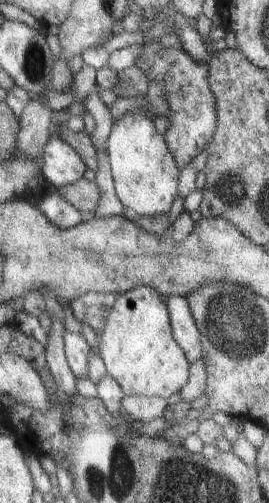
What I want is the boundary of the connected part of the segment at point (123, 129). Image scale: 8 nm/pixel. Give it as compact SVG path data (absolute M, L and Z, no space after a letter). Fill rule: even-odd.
M126 111L110 128L105 149L110 165L115 197L124 207L124 212L151 217L168 213L176 197L177 169L167 144L155 130L153 118L141 115L139 111Z

